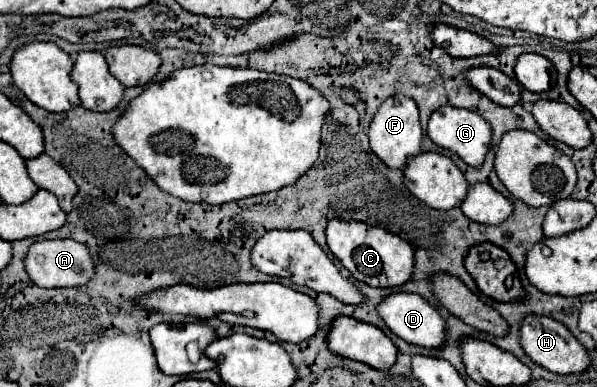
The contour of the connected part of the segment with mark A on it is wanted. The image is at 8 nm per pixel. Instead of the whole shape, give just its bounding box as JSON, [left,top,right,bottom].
[24,240,94,288]

